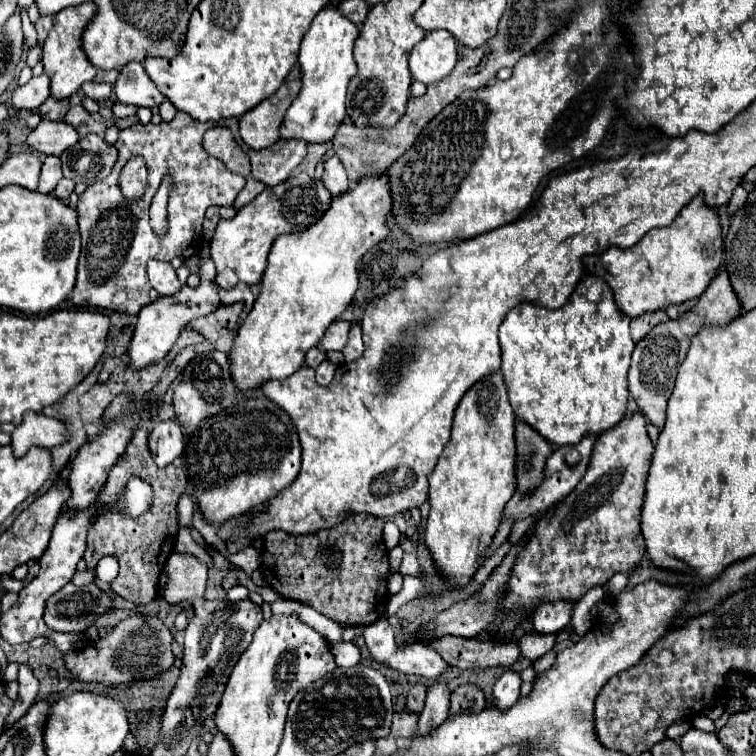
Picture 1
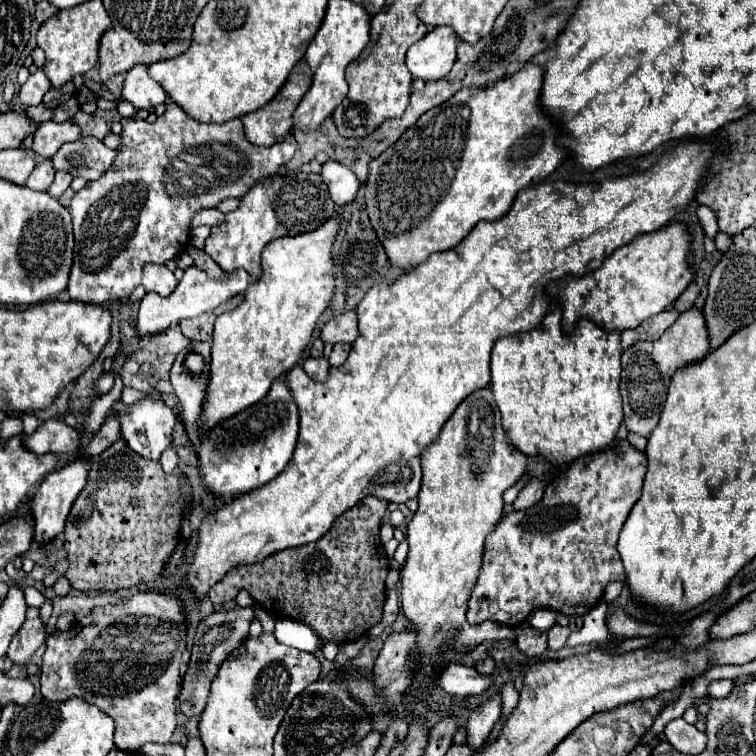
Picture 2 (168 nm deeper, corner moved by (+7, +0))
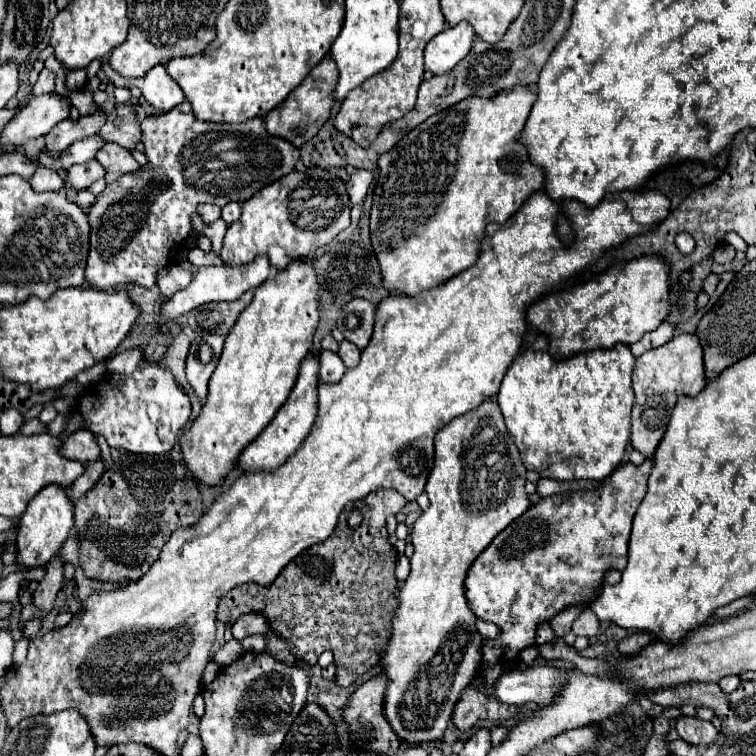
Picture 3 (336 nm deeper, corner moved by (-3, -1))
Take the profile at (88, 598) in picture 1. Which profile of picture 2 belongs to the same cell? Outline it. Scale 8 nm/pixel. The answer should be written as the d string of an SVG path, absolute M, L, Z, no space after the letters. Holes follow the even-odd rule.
M32 586L24 588L24 598L26 598L28 606L36 606L36 608L40 608L44 604L44 600L46 600L46 596L40 590L32 588Z

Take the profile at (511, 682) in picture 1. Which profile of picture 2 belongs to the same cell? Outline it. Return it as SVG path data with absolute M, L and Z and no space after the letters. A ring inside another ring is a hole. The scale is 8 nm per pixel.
M494 694L470 714L466 724L466 744L478 750L488 740L488 734L498 718L500 718L500 694Z

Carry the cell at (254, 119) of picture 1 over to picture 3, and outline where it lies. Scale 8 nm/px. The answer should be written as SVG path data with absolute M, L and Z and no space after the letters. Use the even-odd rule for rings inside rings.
M326 55L308 75L306 79L284 99L284 103L280 103L276 109L272 109L266 117L264 117L264 125L268 129L270 135L286 139L290 143L294 143L294 147L300 147L302 143L310 141L318 129L326 123L330 109L334 105L332 101L332 91L334 85L338 81L338 69L336 63Z

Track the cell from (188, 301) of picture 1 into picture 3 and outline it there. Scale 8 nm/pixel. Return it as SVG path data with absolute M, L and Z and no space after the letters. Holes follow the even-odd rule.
M260 255L254 259L254 263L248 263L244 267L228 267L228 265L210 265L210 267L198 267L190 285L184 291L178 291L174 297L170 297L166 303L162 303L160 311L164 319L176 319L180 315L186 315L194 311L200 305L212 303L212 301L236 301L242 293L248 289L256 289L262 285L270 275L270 263L266 255Z

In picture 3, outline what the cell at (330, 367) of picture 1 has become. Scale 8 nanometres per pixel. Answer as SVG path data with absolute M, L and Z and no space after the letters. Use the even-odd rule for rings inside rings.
M322 351L318 357L318 363L320 363L320 381L322 383L336 383L342 379L342 375L346 371L346 365L342 363L342 359L332 351Z

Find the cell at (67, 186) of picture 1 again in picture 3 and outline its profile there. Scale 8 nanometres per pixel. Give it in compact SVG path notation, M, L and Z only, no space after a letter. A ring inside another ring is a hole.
M92 159L82 165L72 165L66 171L64 181L72 191L80 191L80 189L88 189L100 177L104 177L104 167L96 159Z

